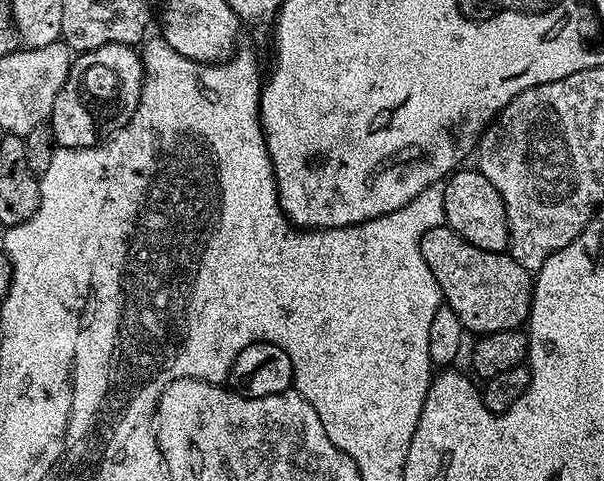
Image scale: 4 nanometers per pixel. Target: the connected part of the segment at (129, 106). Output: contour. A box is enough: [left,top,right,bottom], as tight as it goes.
[48,45,143,149]

